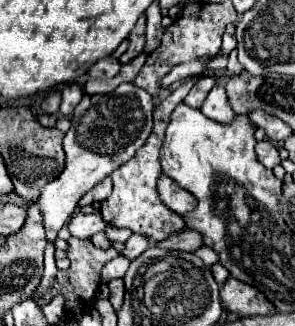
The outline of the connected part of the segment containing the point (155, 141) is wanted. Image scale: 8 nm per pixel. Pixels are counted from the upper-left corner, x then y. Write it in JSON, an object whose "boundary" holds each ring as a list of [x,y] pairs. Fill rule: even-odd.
{"boundary":[[[198,77],[186,79],[154,109],[154,127],[152,127],[152,135],[148,137],[148,143],[144,143],[144,147],[140,147],[140,151],[136,151],[136,155],[128,163],[124,163],[116,171],[112,171],[110,177],[114,181],[114,191],[108,199],[102,201],[102,207],[100,207],[100,215],[108,225],[120,227],[120,229],[130,229],[138,235],[144,235],[150,243],[158,243],[158,241],[166,239],[168,235],[184,229],[184,219],[180,215],[176,215],[174,211],[170,211],[164,203],[160,203],[160,197],[156,191],[156,181],[162,173],[160,147],[162,147],[168,119],[170,119],[174,107],[184,101],[184,97],[188,95],[188,91],[194,87],[196,81],[198,81]]]}

